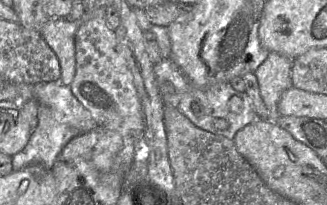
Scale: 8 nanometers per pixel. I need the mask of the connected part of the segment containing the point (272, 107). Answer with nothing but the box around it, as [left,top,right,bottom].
[254,52,293,122]

